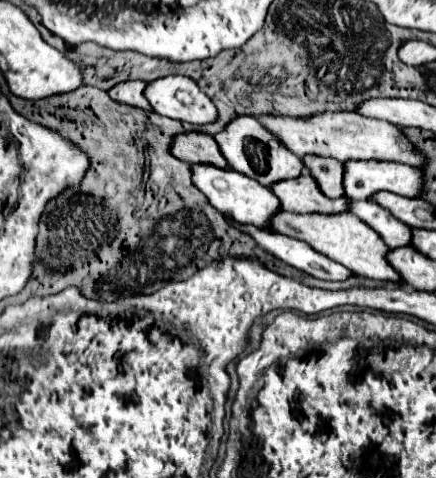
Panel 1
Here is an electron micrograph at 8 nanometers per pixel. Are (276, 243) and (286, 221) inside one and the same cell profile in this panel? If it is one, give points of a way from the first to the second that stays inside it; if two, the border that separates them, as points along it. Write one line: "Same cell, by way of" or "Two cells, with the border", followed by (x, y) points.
Two cells, with the border (272, 229), (272, 231), (286, 234), (291, 236), (291, 238), (302, 240), (309, 244), (313, 250), (319, 252), (319, 254), (330, 258)

